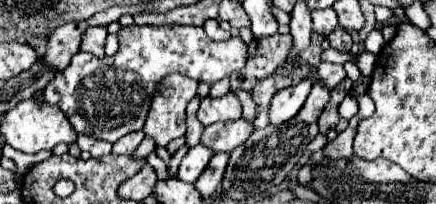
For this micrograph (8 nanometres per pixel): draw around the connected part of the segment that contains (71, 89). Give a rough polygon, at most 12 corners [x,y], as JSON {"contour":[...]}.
{"contour":[[131,25],[119,51],[79,51],[51,105],[77,133],[141,131],[161,79],[213,85],[247,61],[241,37]]}

